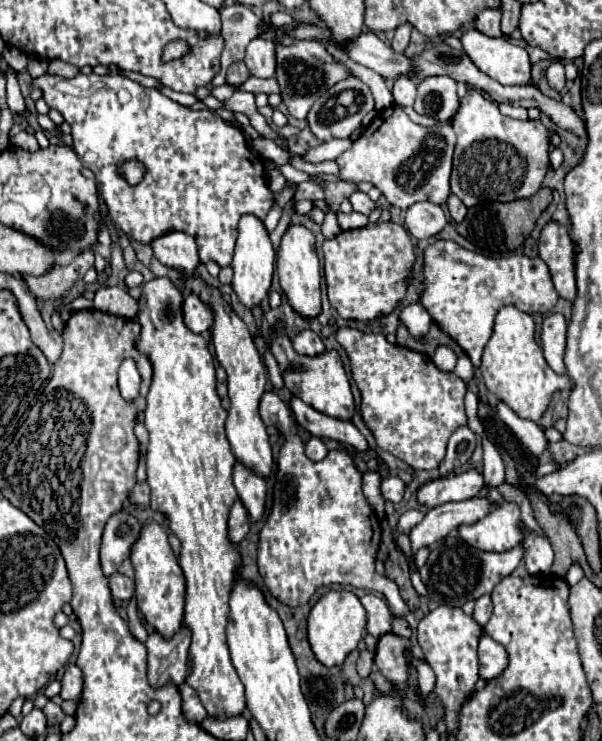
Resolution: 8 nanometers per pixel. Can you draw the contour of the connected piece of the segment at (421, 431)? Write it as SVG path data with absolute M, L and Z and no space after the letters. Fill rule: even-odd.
M339 329L337 341L351 359L351 371L361 389L361 415L377 445L409 463L413 469L439 467L451 433L467 423L463 397L467 385L455 373L439 371L433 361L407 347L387 343L383 333Z

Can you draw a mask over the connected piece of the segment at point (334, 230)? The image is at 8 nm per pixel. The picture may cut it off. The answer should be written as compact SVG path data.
M327 213L321 227L323 227L321 231L323 231L323 237L325 237L325 239L333 239L335 235L341 233L341 227L339 227L339 223L337 223L337 215L335 215L335 213Z

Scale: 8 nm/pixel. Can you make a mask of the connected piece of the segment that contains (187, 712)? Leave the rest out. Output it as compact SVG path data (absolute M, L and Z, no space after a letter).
M181 683L179 685L179 693L181 693L181 699L183 699L183 715L189 723L195 723L199 725L205 717L207 717L207 711L205 707L201 705L195 689L187 687L187 683Z

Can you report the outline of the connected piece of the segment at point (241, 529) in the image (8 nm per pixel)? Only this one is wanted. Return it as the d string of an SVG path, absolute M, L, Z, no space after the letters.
M237 499L237 501L233 503L231 515L229 515L229 539L231 539L233 543L239 543L239 541L247 535L249 527L251 527L251 517L249 517L245 505Z

